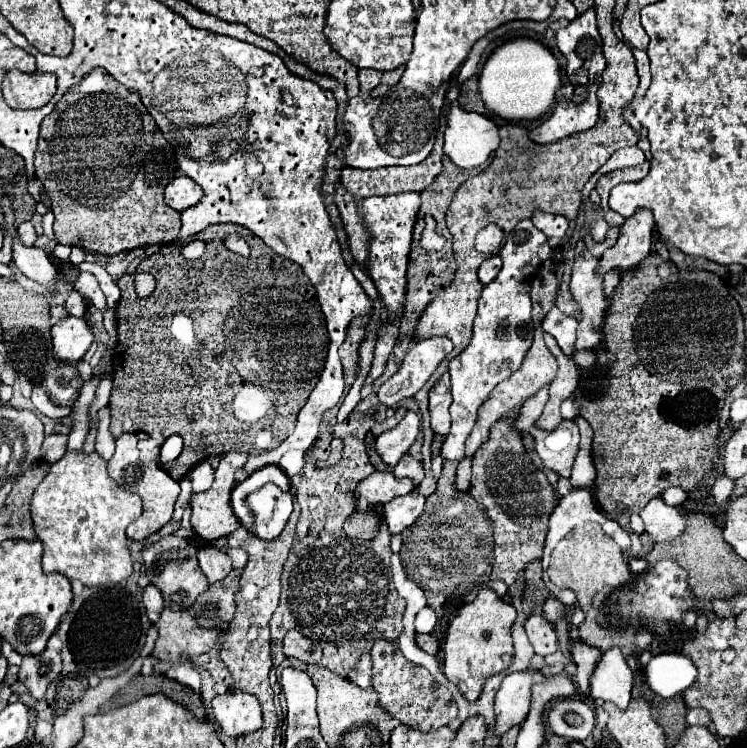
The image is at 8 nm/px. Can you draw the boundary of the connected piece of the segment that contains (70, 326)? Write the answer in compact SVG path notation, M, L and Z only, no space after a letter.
M65 317L61 323L51 327L55 359L77 363L93 343L91 327L81 317Z

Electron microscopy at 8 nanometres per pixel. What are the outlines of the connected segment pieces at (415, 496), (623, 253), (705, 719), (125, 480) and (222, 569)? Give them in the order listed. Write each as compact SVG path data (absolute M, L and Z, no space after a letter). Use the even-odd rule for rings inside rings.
M411 491L407 497L395 497L383 507L383 515L389 527L389 533L403 533L409 525L415 523L415 519L423 511L425 497L417 491Z
M643 209L631 219L625 219L617 243L607 249L599 259L599 273L605 275L611 269L619 269L621 273L639 265L651 253L651 233L655 229L655 221L651 211Z
M689 709L687 711L687 723L689 725L709 725L711 719L709 719L709 713L703 711L703 709Z
M123 433L117 437L115 455L109 459L109 477L119 485L137 493L143 499L143 515L127 527L127 537L131 541L141 541L151 533L159 531L171 517L173 505L179 495L179 483L169 477L159 465L159 443L155 443L147 433Z
M215 547L199 549L197 557L199 557L199 567L205 573L205 577L209 579L209 583L217 583L217 581L225 579L231 571L229 557L223 551L215 549Z

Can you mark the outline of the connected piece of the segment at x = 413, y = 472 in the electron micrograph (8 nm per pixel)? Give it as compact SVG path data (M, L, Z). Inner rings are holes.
M405 453L401 459L399 459L399 463L393 467L393 475L397 477L397 479L401 479L401 477L409 477L413 483L415 483L415 487L423 481L423 465L417 461L417 459L413 459L409 453Z

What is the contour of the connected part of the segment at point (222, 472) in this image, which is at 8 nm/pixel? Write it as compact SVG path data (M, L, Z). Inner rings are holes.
M231 451L231 453L225 453L221 457L221 463L219 467L215 469L215 481L213 481L213 487L205 493L195 493L191 497L191 525L193 529L207 541L215 541L215 539L221 539L221 537L227 537L231 531L235 531L239 527L239 519L235 517L233 509L231 509L231 491L235 487L235 471L241 469L247 461L247 455L245 453L239 453L239 451Z

